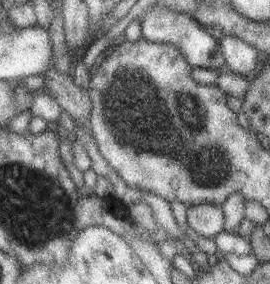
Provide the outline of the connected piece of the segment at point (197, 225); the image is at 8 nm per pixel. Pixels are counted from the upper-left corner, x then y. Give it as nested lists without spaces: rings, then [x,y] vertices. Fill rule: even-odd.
[[[205,203],[186,208],[185,225],[203,241],[212,240],[223,231],[224,215],[220,207]]]

